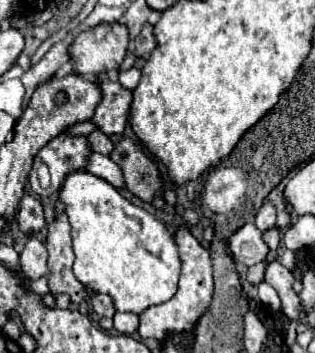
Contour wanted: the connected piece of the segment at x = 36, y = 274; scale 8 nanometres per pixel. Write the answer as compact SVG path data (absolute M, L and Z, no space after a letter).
M30 236L30 240L24 246L24 252L20 254L20 268L28 276L28 286L40 296L50 292L48 290L48 276L50 274L48 274L46 260L48 260L48 252L46 252L44 242Z

